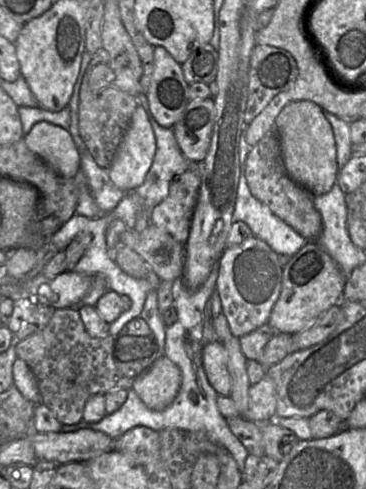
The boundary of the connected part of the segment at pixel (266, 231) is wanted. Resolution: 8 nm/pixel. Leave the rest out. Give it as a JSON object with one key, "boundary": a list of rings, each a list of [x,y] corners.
{"boundary":[[[247,125],[243,129],[239,140],[240,176],[235,208],[232,214],[232,223],[235,221],[245,222],[251,229],[253,235],[266,242],[275,253],[277,253],[278,255],[284,254],[292,257],[310,240],[300,235],[286,222],[277,217],[266,204],[264,204],[251,194],[245,176],[245,162],[251,148],[251,146],[247,144],[245,139],[246,128]]]}

